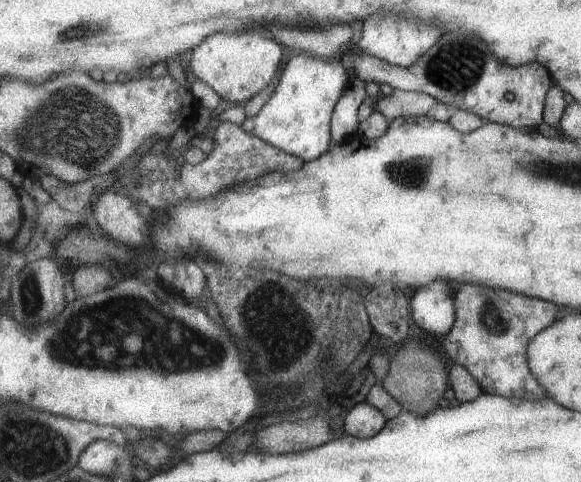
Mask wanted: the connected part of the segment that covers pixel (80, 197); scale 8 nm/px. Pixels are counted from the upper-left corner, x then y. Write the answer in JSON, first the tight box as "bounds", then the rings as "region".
{"bounds":[38,173,95,212],"region":[[[42,173],[38,177],[43,187],[51,194],[51,198],[64,210],[81,212],[86,204],[95,200],[94,184],[89,180],[81,183],[67,183],[48,173]]]}

